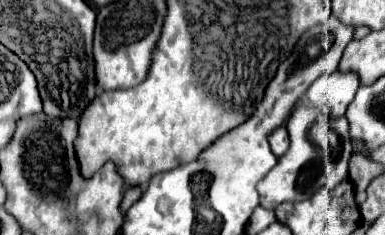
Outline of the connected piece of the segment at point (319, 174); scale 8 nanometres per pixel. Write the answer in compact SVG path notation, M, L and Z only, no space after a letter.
M299 102L287 118L287 130L291 138L291 146L285 156L279 158L277 166L269 170L269 174L257 184L257 192L261 196L259 204L267 210L275 210L283 202L299 202L307 200L321 188L329 186L331 168L337 166L337 184L347 178L347 164L351 156L351 138L347 118L329 118L319 108L313 108L309 102Z

